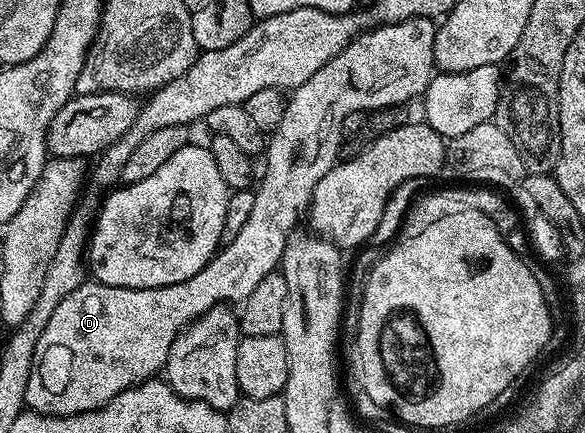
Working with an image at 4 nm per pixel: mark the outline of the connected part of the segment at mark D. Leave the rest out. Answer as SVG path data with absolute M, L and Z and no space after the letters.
M427 16L394 24L379 24L362 32L346 48L339 50L339 54L335 54L335 58L331 58L323 70L315 70L315 74L311 74L303 86L292 89L283 110L283 119L268 137L263 152L265 177L262 180L260 177L256 185L255 206L247 217L247 226L243 226L233 240L216 252L207 266L199 270L199 274L191 274L187 282L175 282L171 286L158 288L124 288L86 282L79 286L79 290L67 294L67 298L55 306L55 314L51 314L51 322L43 326L43 334L39 334L31 378L27 378L26 405L45 416L74 416L99 410L123 390L154 379L164 369L175 338L188 324L218 305L232 305L232 300L244 302L251 290L255 290L255 286L267 278L267 274L278 271L283 250L291 233L298 227L297 219L300 216L302 219L303 210L308 209L315 186L319 186L319 178L323 178L323 174L327 174L327 170L338 163L345 119L352 112L364 113L366 110L408 105L412 96L420 97L432 82L435 75L433 55L436 33L437 24Z

